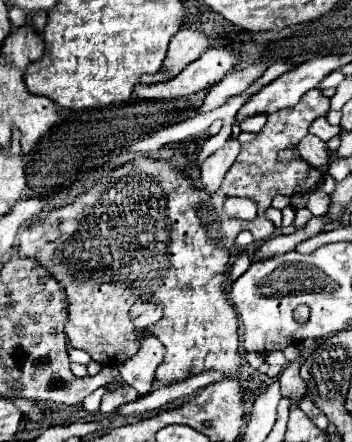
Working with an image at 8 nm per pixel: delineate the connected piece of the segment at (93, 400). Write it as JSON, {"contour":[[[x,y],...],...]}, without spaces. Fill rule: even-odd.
{"contour":[[[98,388],[98,390],[92,392],[90,396],[86,396],[86,398],[82,400],[82,408],[88,410],[88,412],[96,412],[96,410],[100,408],[100,398],[102,398],[104,392],[106,392],[104,388]]]}

